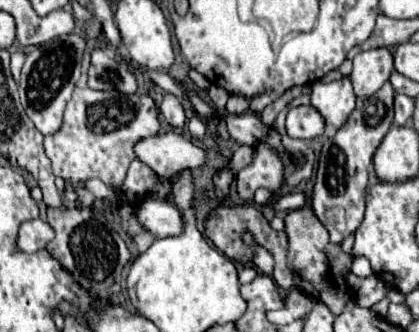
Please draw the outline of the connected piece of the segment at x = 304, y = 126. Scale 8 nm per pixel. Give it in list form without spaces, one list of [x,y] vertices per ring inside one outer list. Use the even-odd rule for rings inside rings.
[[[294,107],[286,117],[286,133],[294,139],[316,139],[324,133],[326,121],[314,107]]]

